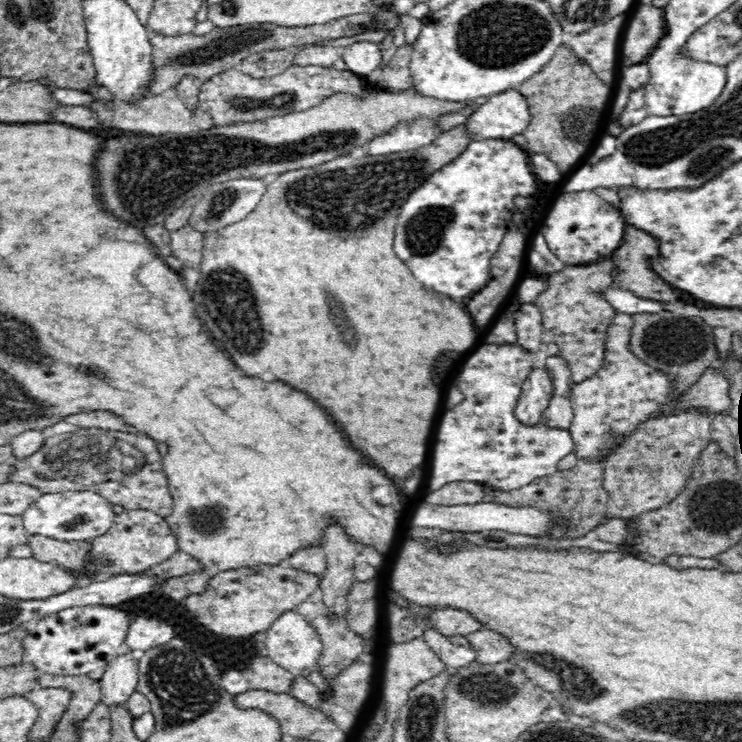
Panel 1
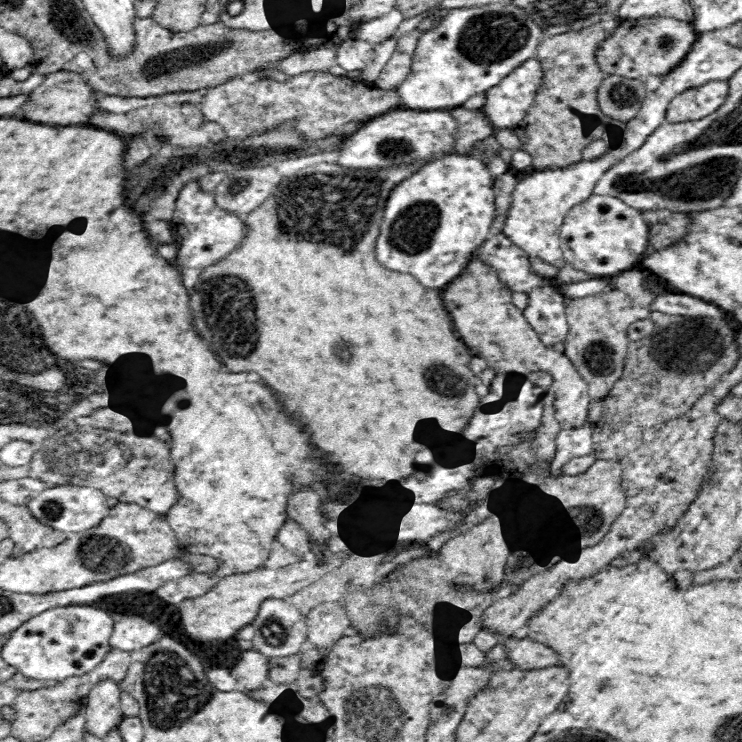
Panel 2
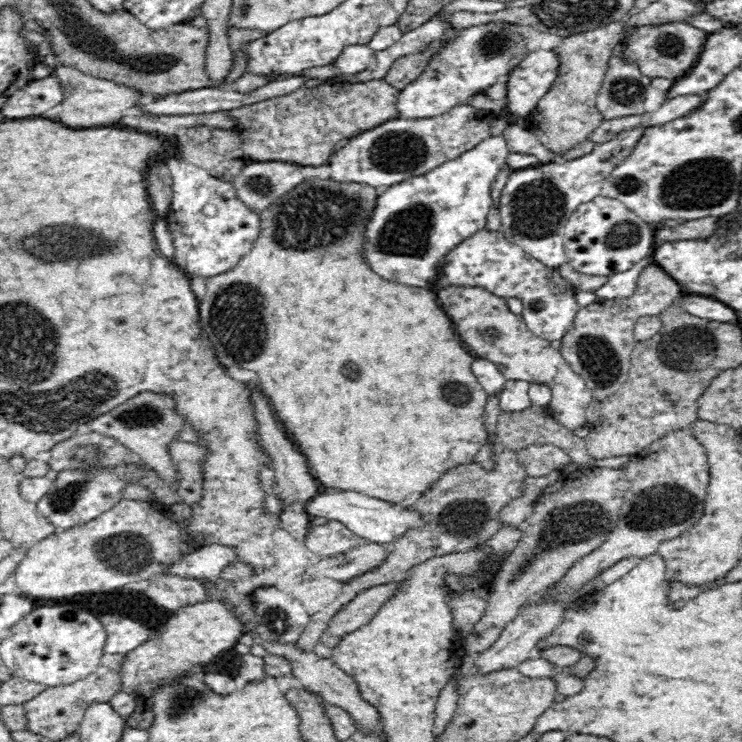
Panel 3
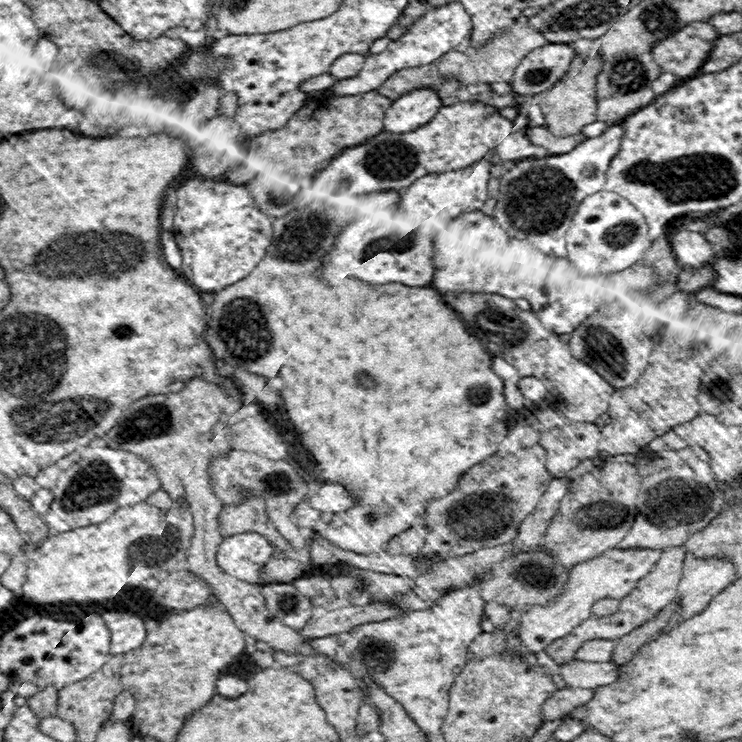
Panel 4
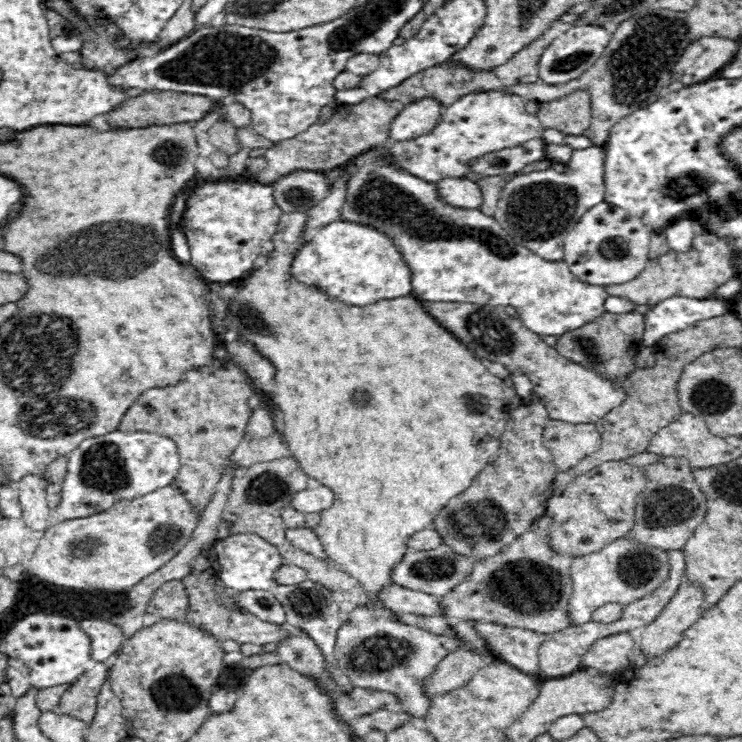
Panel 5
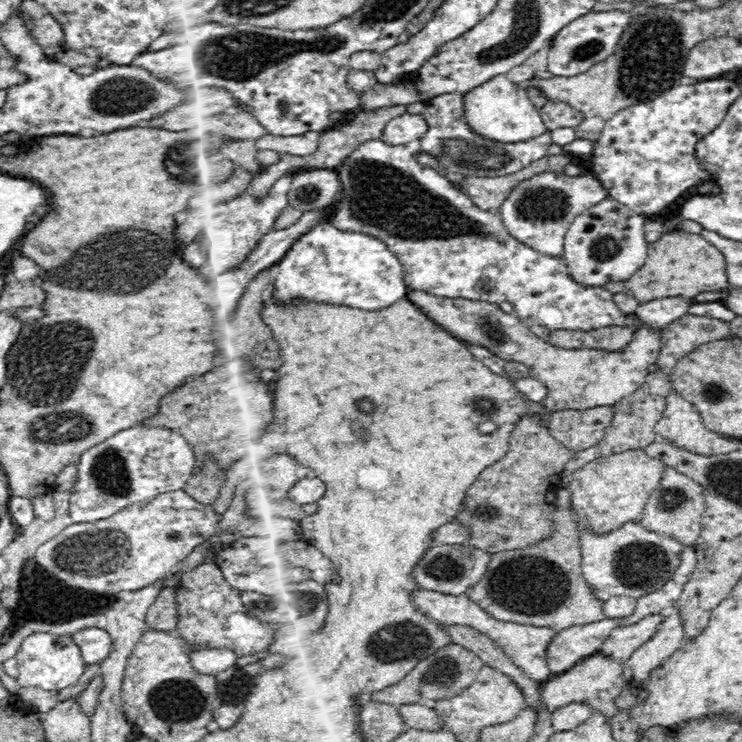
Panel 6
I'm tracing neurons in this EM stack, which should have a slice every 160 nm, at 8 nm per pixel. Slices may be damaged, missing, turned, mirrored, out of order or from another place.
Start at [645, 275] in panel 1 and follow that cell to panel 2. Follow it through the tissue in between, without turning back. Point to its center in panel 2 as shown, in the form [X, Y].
[672, 228]

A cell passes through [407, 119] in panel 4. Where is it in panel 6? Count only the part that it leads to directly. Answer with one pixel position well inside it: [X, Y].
[401, 132]

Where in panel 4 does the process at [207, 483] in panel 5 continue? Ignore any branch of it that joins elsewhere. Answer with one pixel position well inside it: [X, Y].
[175, 432]

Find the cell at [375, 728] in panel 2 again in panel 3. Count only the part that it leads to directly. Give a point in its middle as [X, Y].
[401, 661]

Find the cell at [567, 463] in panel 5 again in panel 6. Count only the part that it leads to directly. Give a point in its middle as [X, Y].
[577, 430]

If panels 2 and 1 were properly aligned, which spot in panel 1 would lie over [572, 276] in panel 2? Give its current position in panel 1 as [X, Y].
[557, 270]

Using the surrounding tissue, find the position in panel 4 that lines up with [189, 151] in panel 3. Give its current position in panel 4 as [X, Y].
[189, 159]

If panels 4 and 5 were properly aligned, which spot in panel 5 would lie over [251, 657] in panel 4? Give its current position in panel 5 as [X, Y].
[240, 661]

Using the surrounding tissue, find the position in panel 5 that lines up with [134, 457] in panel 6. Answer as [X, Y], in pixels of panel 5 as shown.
[133, 452]

